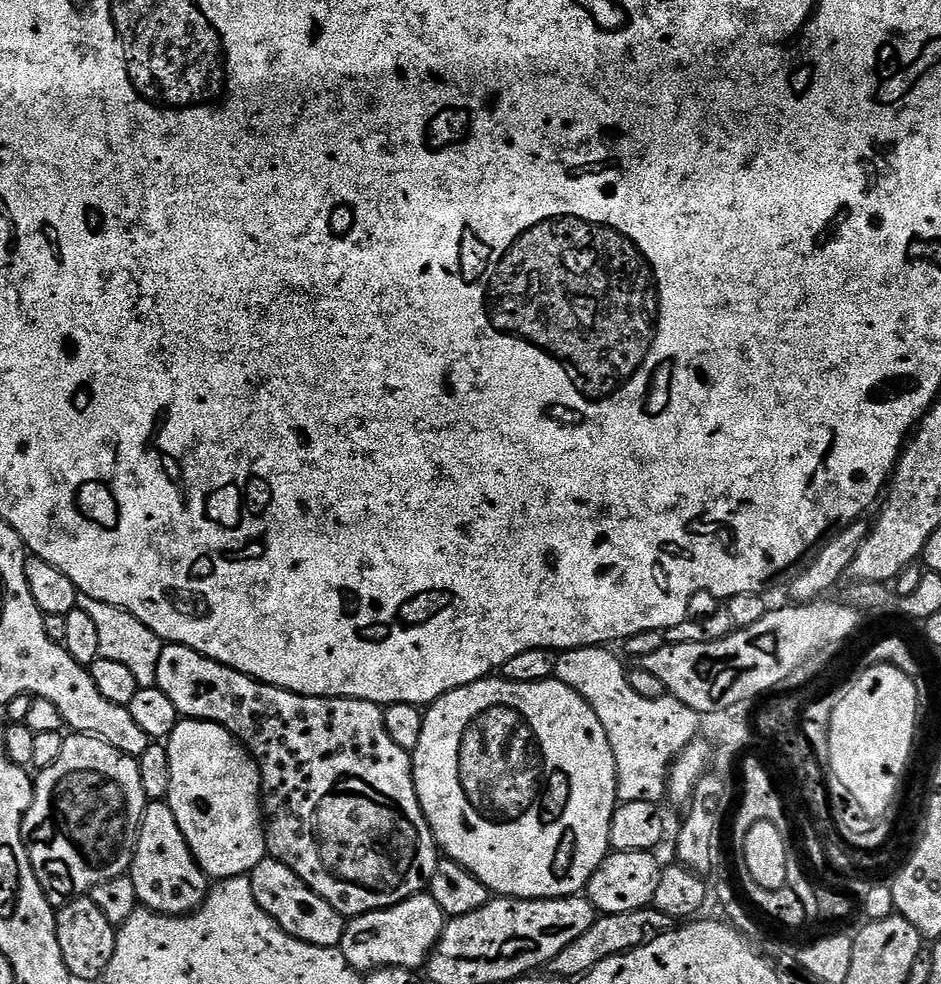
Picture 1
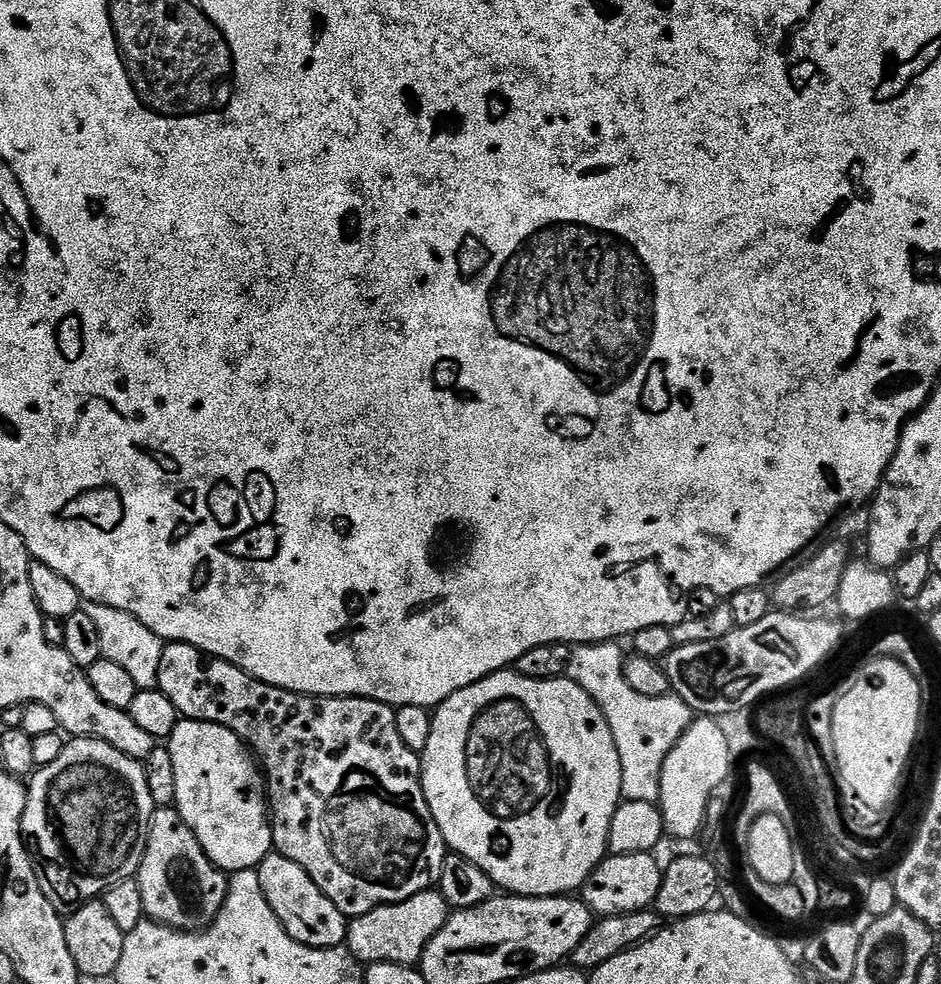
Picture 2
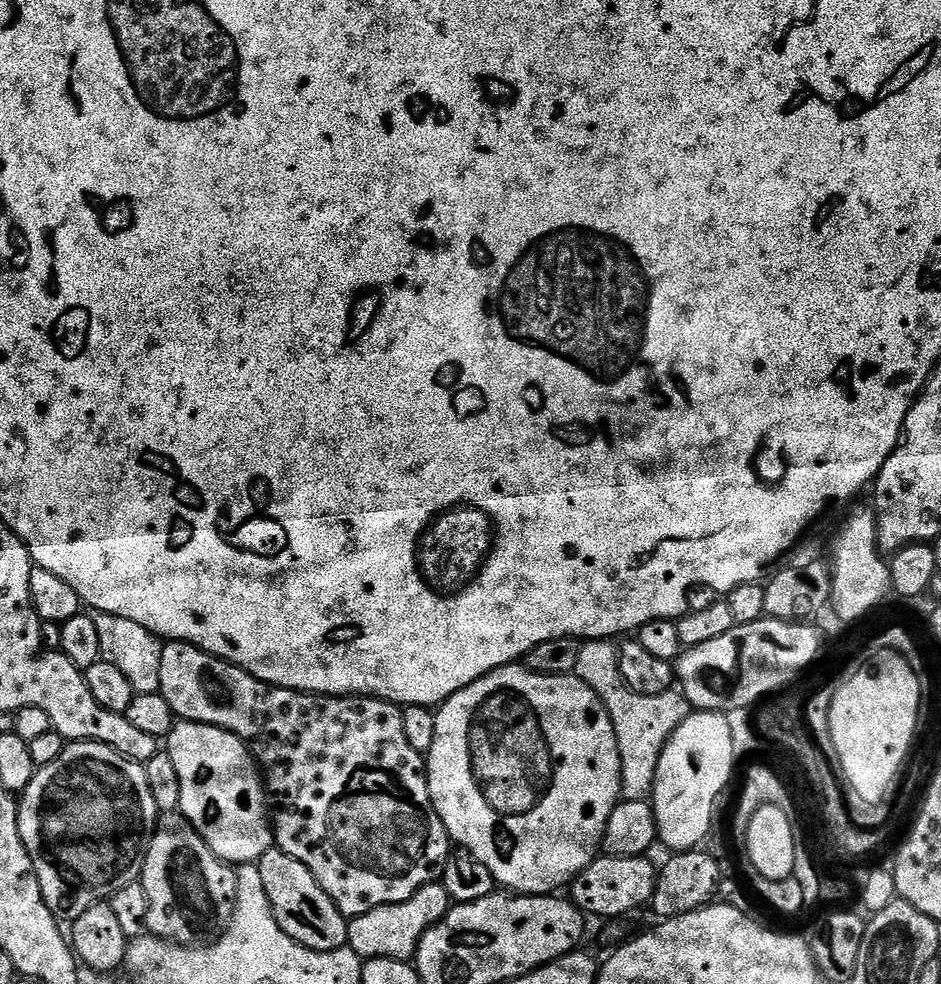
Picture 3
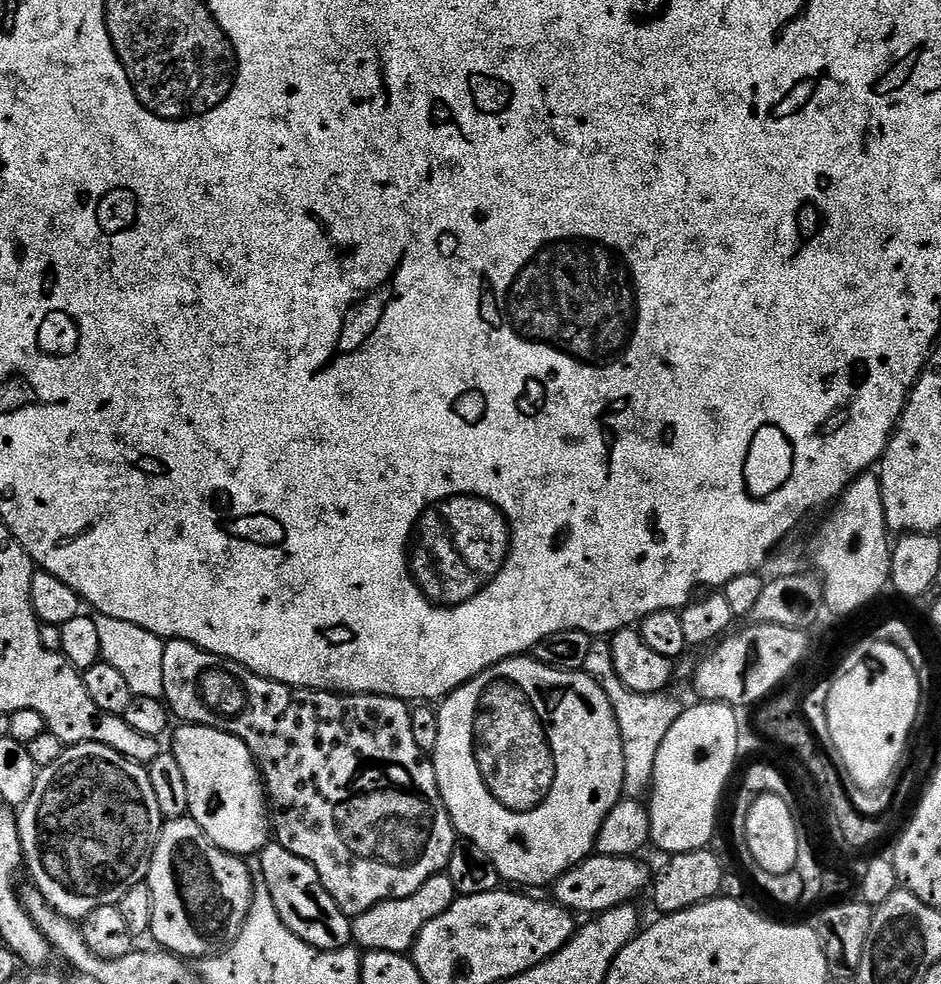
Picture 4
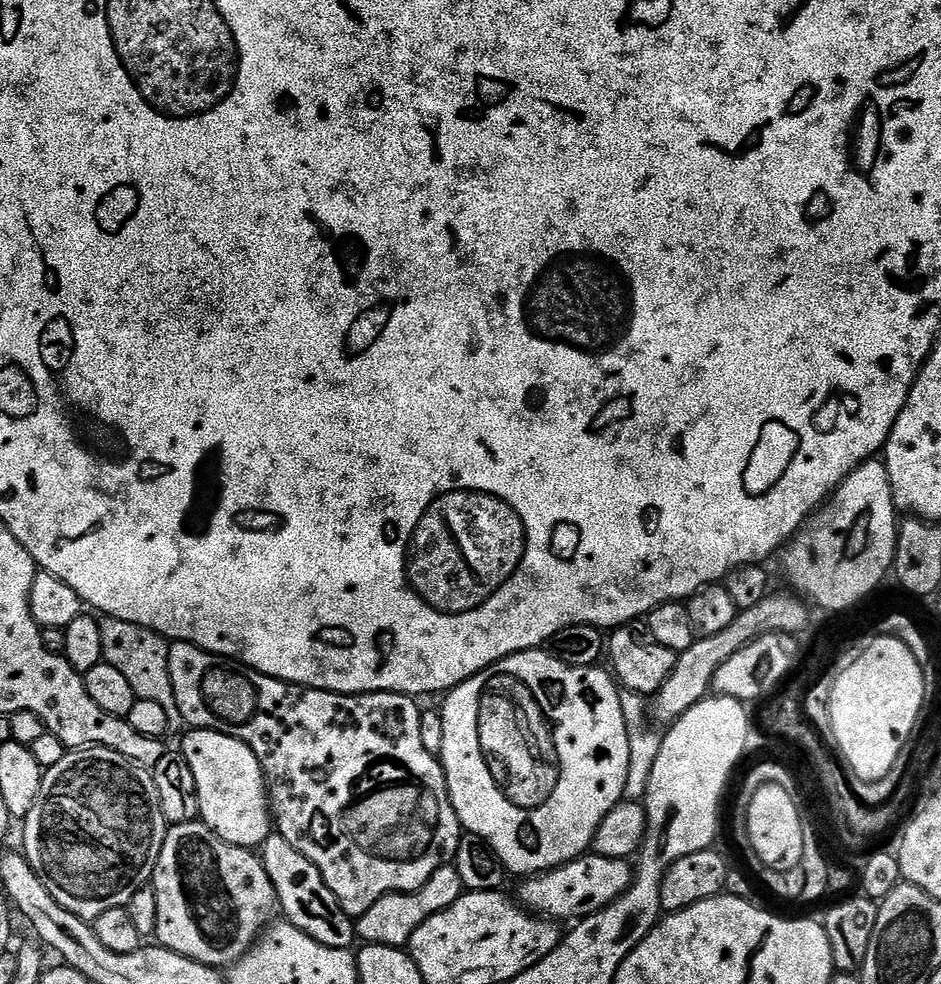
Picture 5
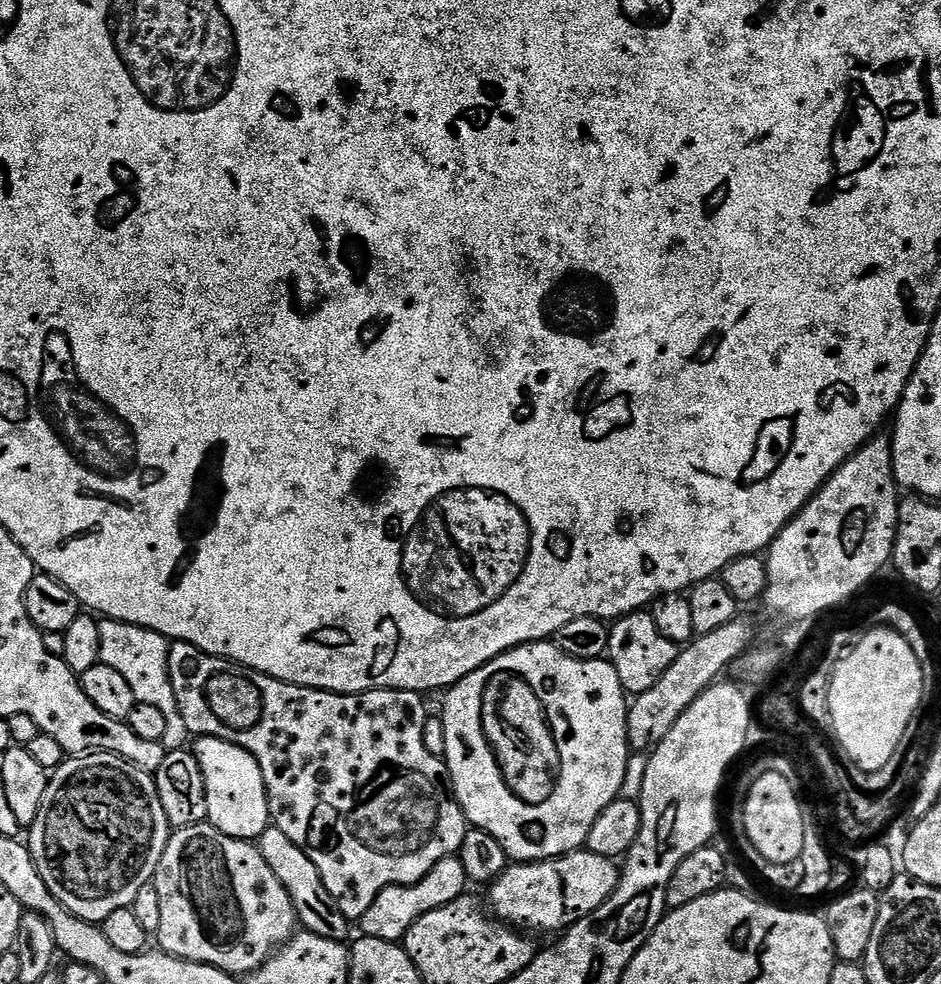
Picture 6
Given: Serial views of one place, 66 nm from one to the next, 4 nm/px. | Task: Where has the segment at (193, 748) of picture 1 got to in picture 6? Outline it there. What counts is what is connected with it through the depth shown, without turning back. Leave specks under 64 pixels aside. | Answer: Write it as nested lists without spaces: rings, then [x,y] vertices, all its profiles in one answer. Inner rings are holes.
[[[202,736],[195,743],[198,766],[206,782],[207,823],[213,824],[219,832],[235,840],[259,841],[262,833],[270,826],[270,817],[268,791],[258,762],[237,744],[222,738]]]

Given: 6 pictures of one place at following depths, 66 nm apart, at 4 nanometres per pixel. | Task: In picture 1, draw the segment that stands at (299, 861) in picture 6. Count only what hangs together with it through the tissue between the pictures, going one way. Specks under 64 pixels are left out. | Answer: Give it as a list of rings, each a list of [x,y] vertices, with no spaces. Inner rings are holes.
[[[266,858],[258,862],[258,866],[254,866],[250,875],[258,906],[262,906],[262,910],[266,910],[266,914],[270,914],[270,918],[274,918],[274,922],[278,922],[282,930],[286,930],[286,934],[323,948],[335,948],[339,945],[340,939],[344,937],[345,917],[334,911],[321,896],[314,894],[314,890],[310,890],[310,886],[306,886],[306,882],[302,882],[302,878],[294,874],[294,870],[290,870],[290,866]]]

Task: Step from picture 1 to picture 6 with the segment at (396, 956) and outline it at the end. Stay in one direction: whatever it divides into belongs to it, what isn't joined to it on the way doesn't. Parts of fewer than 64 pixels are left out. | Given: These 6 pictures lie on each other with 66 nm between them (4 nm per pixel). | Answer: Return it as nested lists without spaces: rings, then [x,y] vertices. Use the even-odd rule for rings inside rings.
[[[459,855],[442,858],[442,862],[430,869],[417,884],[399,884],[382,890],[374,898],[370,910],[362,914],[358,921],[359,931],[370,938],[382,938],[393,942],[403,941],[404,935],[430,910],[438,910],[450,902],[454,902],[459,896],[469,891],[470,881],[466,874],[466,866],[462,866]]]

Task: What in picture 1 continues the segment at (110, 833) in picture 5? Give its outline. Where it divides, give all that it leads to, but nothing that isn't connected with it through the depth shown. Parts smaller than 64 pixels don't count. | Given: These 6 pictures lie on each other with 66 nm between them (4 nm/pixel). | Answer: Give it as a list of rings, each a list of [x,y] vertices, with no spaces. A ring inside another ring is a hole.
[[[68,734],[64,737],[62,754],[58,754],[58,759],[48,768],[39,769],[35,777],[36,796],[32,800],[30,810],[24,819],[24,842],[28,845],[28,857],[34,866],[34,874],[38,882],[44,887],[49,897],[64,896],[60,898],[84,898],[92,893],[94,886],[99,886],[102,882],[110,882],[110,878],[118,878],[125,875],[132,867],[134,850],[138,842],[138,834],[142,826],[144,811],[148,809],[149,800],[142,790],[142,774],[138,774],[137,757],[127,756],[119,752],[114,746],[110,746],[105,740],[99,740],[96,736],[82,736],[79,734]]]

